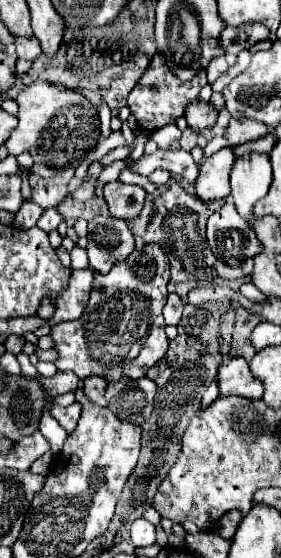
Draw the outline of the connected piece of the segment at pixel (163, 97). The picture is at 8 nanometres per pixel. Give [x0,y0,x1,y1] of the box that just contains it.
[128,53,208,131]

